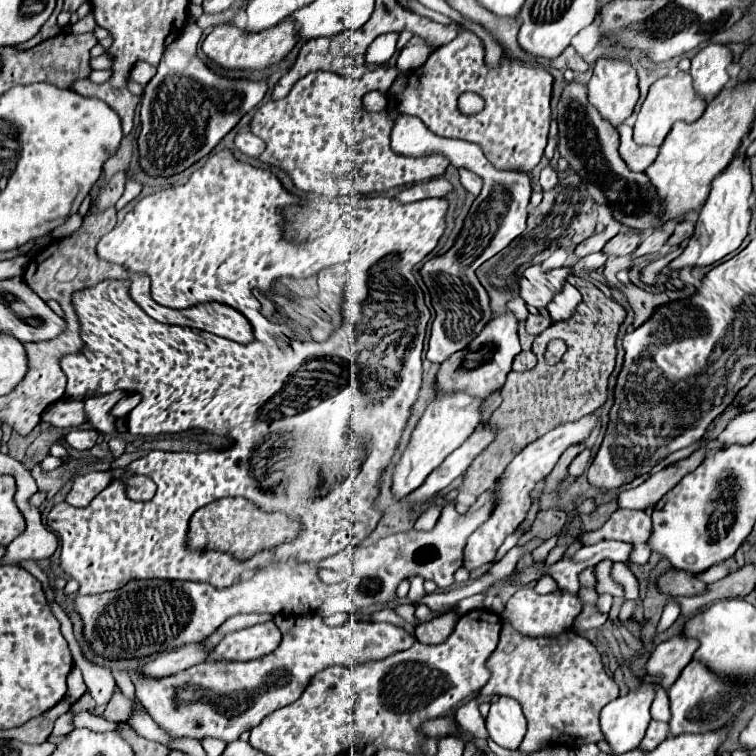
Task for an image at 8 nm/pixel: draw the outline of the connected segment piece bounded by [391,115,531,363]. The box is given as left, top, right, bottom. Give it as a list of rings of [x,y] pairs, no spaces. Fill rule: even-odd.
[[[405,115],[397,117],[391,133],[391,149],[407,157],[423,157],[433,151],[439,151],[445,153],[445,157],[449,157],[451,165],[455,163],[457,169],[467,169],[483,179],[483,189],[479,197],[473,201],[463,231],[459,233],[455,245],[445,255],[429,259],[421,269],[421,277],[431,293],[431,303],[437,313],[425,357],[431,363],[443,363],[453,353],[465,349],[481,333],[483,325],[489,323],[489,319],[493,317],[489,307],[489,295],[485,287],[479,283],[475,271],[479,265],[483,265],[487,259],[503,251],[515,237],[523,233],[527,219],[527,205],[531,197],[531,181],[523,171],[495,169],[487,161],[483,151],[473,143],[443,139],[437,137],[435,133],[429,133],[429,129],[425,129],[421,119],[417,117],[405,117]]]

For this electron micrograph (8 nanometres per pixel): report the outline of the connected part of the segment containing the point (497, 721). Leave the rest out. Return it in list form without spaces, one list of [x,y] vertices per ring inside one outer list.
[[[497,697],[487,717],[489,737],[503,749],[515,751],[527,731],[527,719],[513,697]]]

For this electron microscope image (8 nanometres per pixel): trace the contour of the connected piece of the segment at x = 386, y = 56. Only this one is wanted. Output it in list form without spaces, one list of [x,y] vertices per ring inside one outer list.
[[[387,33],[387,35],[379,35],[367,49],[365,61],[367,65],[383,65],[391,59],[391,55],[395,53],[395,45],[397,45],[397,33]]]

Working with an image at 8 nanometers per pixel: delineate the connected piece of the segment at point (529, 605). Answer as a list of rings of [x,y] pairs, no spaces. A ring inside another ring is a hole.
[[[523,587],[509,599],[501,617],[511,621],[511,625],[523,635],[543,637],[543,635],[557,635],[557,633],[563,633],[569,627],[573,627],[573,621],[581,613],[581,609],[583,609],[583,599],[577,597],[577,595],[571,595],[569,591],[559,591],[557,589],[553,593],[539,595],[533,589]]]

